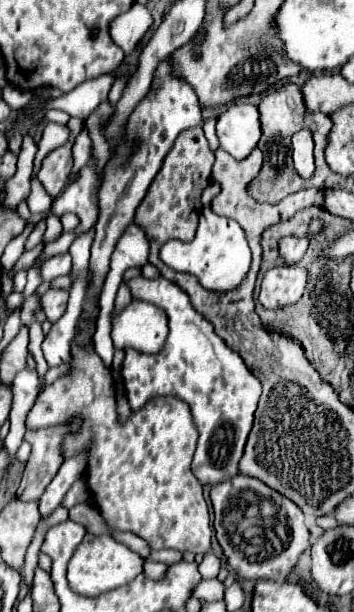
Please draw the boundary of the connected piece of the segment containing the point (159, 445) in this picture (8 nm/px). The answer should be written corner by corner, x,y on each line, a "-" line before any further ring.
72,340
71,358
74,364
72,374
58,378
50,386
44,386
44,390
38,394
32,410
26,416
26,428
38,430
40,424
56,426
66,422
70,416
79,417
80,430
77,434
66,436
62,444
62,455
67,460
84,450
89,454
86,469
88,486
110,528
134,532
136,536
144,538
152,550
174,548
180,552
188,550
196,556
206,554
210,550
212,530
208,524
208,506
204,500
202,486
190,470
198,436
196,426
192,424
188,404
184,404
176,396
158,396
150,400
142,410
132,412
126,424
121,424
118,420
115,383
111,371
104,368
94,348
79,347

